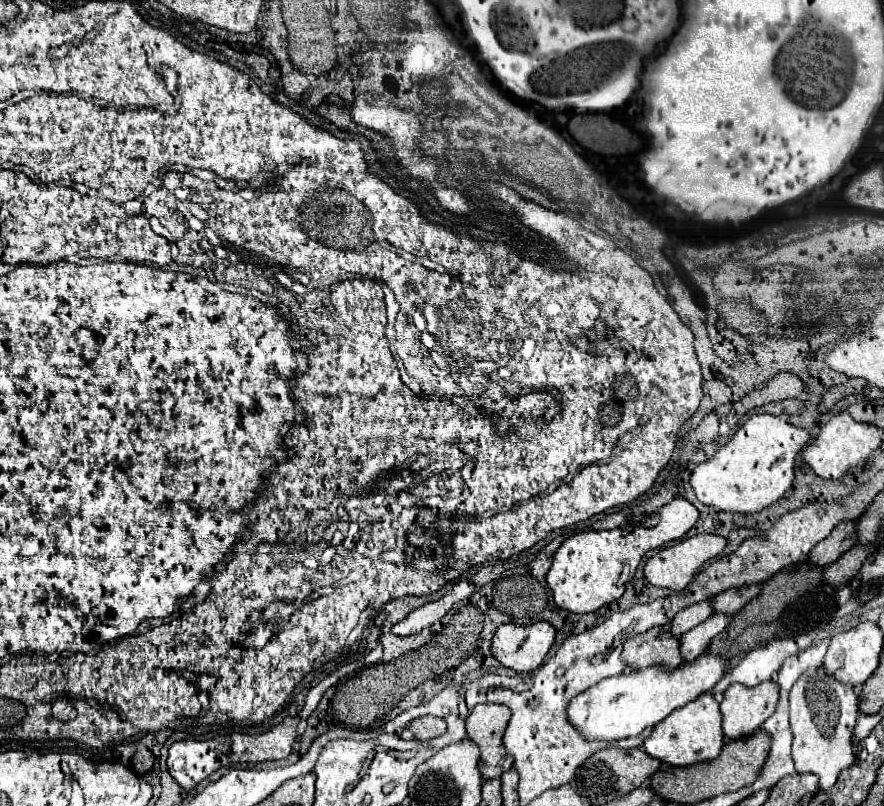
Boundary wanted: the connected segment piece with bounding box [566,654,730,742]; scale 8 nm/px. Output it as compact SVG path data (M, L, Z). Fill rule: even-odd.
M702 654L690 664L682 664L674 670L664 670L652 666L646 670L630 670L628 674L618 674L598 682L586 692L570 700L566 708L568 722L586 738L586 740L604 740L616 742L622 738L638 736L644 728L656 726L672 710L682 708L684 704L696 700L700 694L714 688L714 684L726 674L730 662L712 654Z

